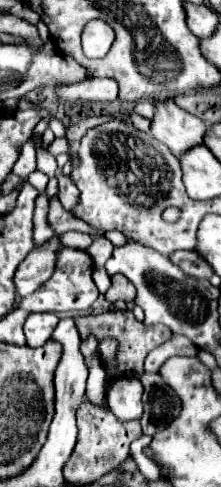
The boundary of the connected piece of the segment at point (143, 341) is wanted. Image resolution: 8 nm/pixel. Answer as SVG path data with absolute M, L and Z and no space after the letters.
M114 310L114 312L104 312L104 314L98 314L98 316L94 316L94 314L76 316L74 320L76 320L76 326L78 326L78 332L80 332L82 340L86 340L88 336L94 336L98 342L108 340L108 338L118 342L118 350L116 350L117 366L110 365L108 368L102 363L102 368L106 372L107 378L109 378L110 373L110 381L123 377L126 374L128 377L140 378L144 373L143 366L146 354L152 348L156 348L156 346L160 346L160 344L164 344L164 342L168 342L172 338L172 332L166 326L144 326L142 322L138 322L132 316L132 312L128 314L128 312Z

